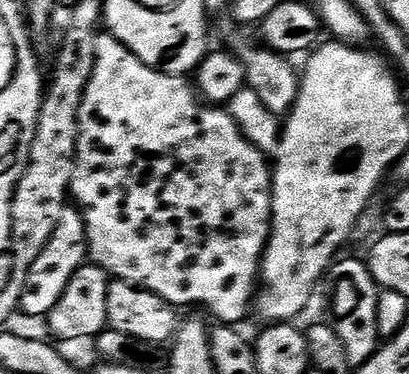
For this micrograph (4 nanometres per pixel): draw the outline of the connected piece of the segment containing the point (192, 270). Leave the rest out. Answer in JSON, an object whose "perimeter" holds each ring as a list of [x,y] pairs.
{"perimeter":[[[106,34],[96,35],[95,46],[97,58],[93,62],[93,76],[89,78],[89,86],[85,86],[85,94],[81,98],[79,111],[79,137],[77,138],[77,154],[73,166],[70,199],[74,207],[83,214],[87,231],[87,254],[90,263],[107,271],[108,277],[124,280],[138,288],[157,294],[157,298],[165,298],[165,302],[176,306],[182,304],[204,304],[218,323],[223,326],[239,326],[252,311],[253,301],[257,296],[257,285],[261,280],[263,251],[267,248],[267,240],[271,236],[271,181],[273,179],[269,160],[245,138],[245,134],[235,125],[230,111],[223,106],[212,106],[197,95],[192,81],[185,76],[166,76],[141,62],[117,38]]]}

